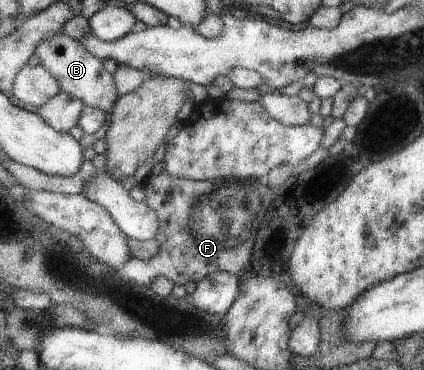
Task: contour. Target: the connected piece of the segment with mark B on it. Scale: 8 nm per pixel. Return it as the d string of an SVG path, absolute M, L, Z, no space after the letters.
M58 34L44 39L34 49L40 64L60 85L60 92L69 93L72 97L83 101L86 105L100 107L108 113L114 109L114 103L120 97L120 88L116 76L108 73L100 59L96 59L79 40L66 34Z

